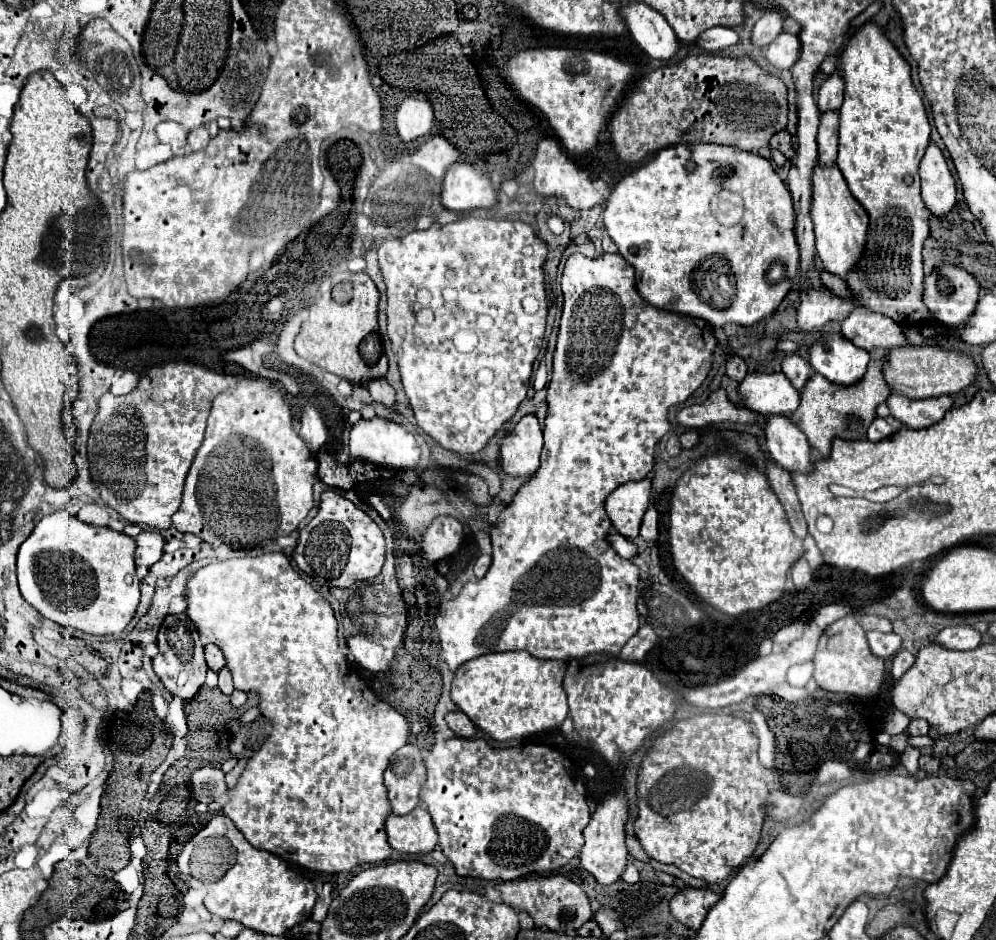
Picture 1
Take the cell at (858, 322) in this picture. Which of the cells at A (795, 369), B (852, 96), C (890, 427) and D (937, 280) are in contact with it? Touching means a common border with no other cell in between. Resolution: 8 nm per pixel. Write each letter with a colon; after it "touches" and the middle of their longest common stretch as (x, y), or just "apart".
A: apart
B: touches (873, 311)
C: apart
D: apart

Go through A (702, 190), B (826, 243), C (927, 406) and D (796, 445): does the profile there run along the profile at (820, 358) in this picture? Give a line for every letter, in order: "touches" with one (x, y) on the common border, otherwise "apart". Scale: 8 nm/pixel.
A: apart
B: apart
C: apart
D: apart

